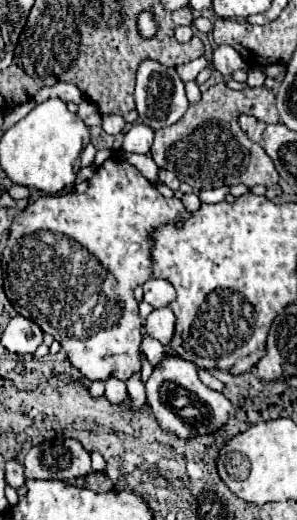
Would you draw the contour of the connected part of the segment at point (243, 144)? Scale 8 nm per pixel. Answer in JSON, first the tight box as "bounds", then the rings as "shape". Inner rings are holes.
{"bounds":[152,83,278,191],"shape":[[[218,83],[202,93],[202,99],[188,107],[184,117],[166,129],[158,129],[154,133],[152,159],[160,169],[170,169],[182,183],[194,187],[194,191],[214,189],[222,185],[238,185],[244,183],[248,187],[254,185],[274,185],[278,183],[278,171],[274,169],[274,161],[266,157],[266,151],[246,137],[246,131],[238,125],[238,117],[246,113],[262,123],[278,123],[278,111],[274,93],[266,87],[232,91],[224,83]]]}

